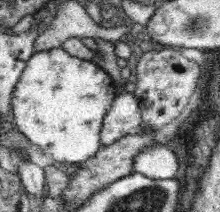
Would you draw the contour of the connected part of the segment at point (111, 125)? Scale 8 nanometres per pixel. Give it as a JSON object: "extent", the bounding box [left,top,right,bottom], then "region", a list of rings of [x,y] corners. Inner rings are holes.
{"extent":[100,92,143,148],"region":[[[118,92],[103,120],[100,146],[109,148],[140,128],[143,117],[135,92]]]}

